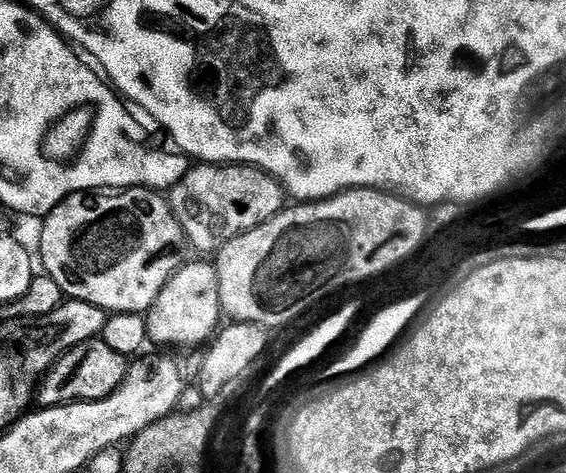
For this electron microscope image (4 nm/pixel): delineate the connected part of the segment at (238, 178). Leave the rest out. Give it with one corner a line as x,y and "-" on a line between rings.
191,167
191,171
175,185
174,192
169,192
168,198
193,246
195,243
198,247
213,248
219,241
253,231
287,206
288,195
282,184
258,167

